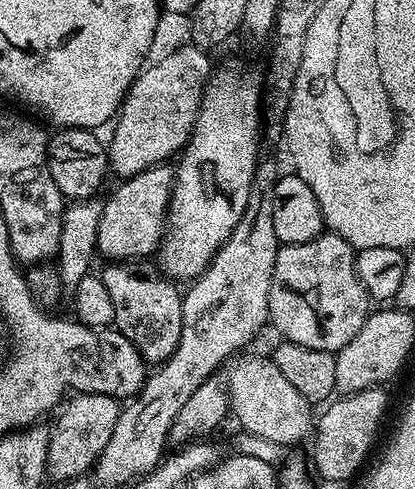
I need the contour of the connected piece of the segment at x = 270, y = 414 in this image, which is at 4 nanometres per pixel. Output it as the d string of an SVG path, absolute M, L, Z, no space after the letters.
M247 357L232 367L229 376L229 409L246 432L273 439L273 443L281 443L285 447L291 447L306 437L308 440L313 433L312 402L306 401L301 391L297 391L297 387L293 387L293 383L281 375L274 360L268 358L266 361L263 357Z

